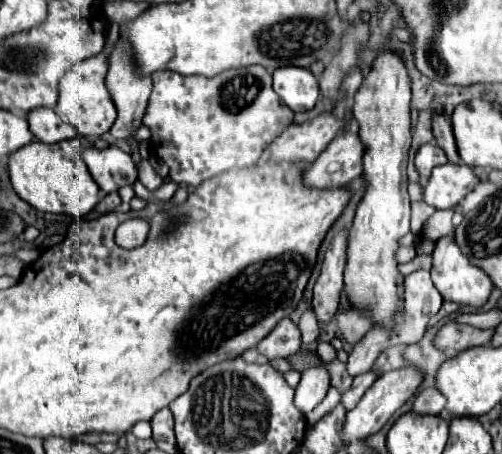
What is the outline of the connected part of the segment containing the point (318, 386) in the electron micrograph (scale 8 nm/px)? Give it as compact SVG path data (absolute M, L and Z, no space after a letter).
M322 366L306 370L306 374L302 374L302 380L296 388L294 406L304 416L310 414L324 400L328 388L330 388L330 378Z

